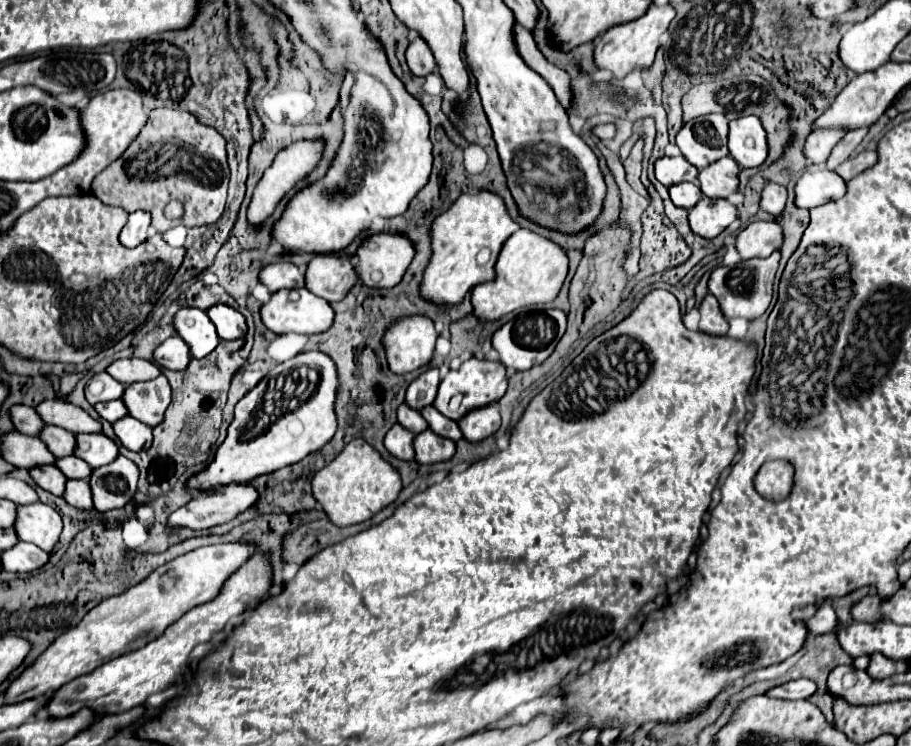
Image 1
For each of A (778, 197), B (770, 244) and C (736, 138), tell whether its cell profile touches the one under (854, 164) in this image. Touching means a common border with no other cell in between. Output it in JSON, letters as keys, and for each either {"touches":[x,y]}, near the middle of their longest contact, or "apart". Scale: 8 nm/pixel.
{"A":"apart","B":"apart","C":"apart"}

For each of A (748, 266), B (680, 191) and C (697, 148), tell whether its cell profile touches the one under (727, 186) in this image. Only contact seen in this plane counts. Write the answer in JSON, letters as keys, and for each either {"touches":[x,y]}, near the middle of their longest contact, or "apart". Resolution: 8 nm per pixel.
{"A":"apart","B":{"touches":[700,188]},"C":{"touches":[714,162]}}

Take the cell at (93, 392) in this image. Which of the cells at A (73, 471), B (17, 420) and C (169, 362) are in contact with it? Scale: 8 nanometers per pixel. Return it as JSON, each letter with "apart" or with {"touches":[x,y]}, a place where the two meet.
{"A":"apart","B":"apart","C":"apart"}

